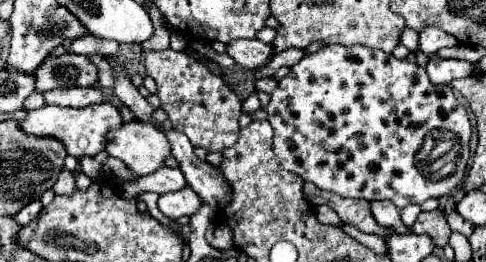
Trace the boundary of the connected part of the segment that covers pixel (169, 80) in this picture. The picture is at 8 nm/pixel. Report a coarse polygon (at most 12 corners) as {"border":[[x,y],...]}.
{"border":[[145,51],[193,147],[237,143],[241,101],[185,51]]}

